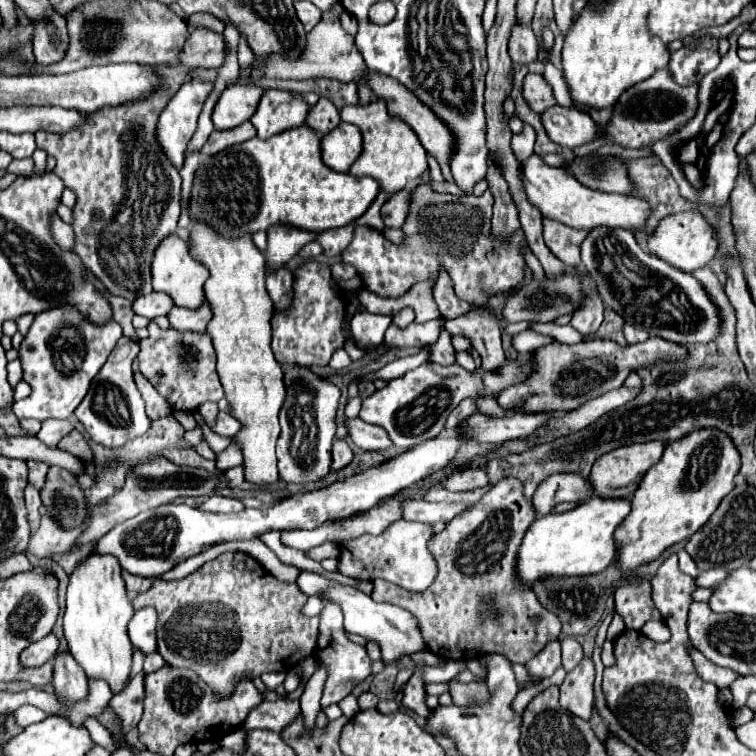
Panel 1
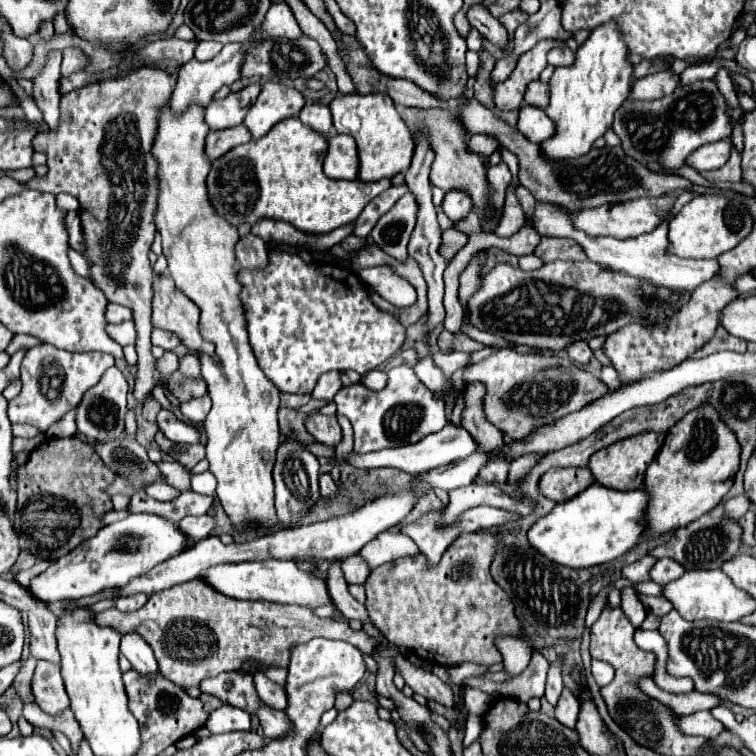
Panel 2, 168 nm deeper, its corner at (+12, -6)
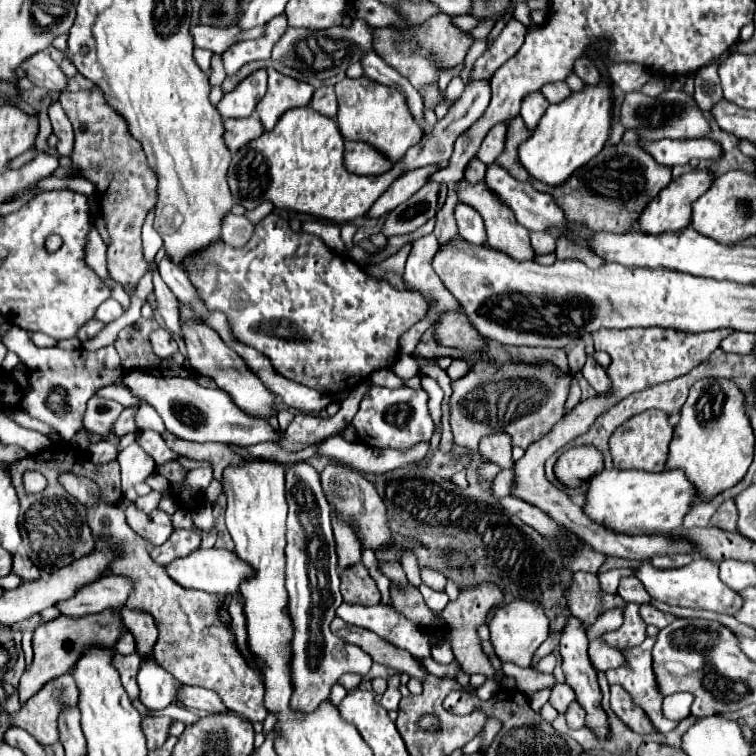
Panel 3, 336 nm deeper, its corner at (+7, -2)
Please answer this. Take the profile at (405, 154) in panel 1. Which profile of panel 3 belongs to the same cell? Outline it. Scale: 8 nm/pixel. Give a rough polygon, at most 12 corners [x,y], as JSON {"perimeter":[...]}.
{"perimeter":[[367,77],[335,85],[337,123],[399,161],[421,141],[405,95]]}

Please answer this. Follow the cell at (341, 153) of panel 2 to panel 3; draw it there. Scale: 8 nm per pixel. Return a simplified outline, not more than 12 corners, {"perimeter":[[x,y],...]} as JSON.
{"perimeter":[[345,141],[345,167],[359,175],[393,169],[381,151]]}

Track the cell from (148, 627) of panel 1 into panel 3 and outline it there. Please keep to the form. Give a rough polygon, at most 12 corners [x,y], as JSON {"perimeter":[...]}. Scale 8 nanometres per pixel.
{"perimeter":[[153,657],[141,661],[139,699],[149,711],[173,703],[181,687]]}

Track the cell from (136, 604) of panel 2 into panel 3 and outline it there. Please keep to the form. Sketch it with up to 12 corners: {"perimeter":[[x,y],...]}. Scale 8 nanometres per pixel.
{"perimeter":[[121,609],[141,659],[153,655],[157,627],[151,615]]}

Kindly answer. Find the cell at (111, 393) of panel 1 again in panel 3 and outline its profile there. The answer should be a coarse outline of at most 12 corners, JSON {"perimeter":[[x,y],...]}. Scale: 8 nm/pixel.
{"perimeter":[[93,395],[83,427],[105,435],[123,411],[117,401]]}

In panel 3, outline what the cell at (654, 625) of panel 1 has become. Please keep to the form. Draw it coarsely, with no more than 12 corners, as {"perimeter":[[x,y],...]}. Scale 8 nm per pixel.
{"perimeter":[[656,636],[623,649],[625,663],[607,679],[667,733],[680,721],[662,714],[663,697],[651,667]]}

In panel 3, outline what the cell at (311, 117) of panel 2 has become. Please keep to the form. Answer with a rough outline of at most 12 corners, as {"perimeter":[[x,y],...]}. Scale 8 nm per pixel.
{"perimeter":[[319,87],[309,103],[315,111],[335,117],[333,87]]}

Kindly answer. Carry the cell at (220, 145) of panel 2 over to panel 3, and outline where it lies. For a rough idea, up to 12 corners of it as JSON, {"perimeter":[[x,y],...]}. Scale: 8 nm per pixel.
{"perimeter":[[257,115],[225,121],[225,143],[235,153],[261,137]]}

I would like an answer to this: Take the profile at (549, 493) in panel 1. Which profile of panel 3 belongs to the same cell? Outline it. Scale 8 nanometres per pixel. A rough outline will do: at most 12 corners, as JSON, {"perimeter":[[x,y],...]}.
{"perimeter":[[593,447],[567,449],[555,465],[557,479],[579,487],[603,471]]}

